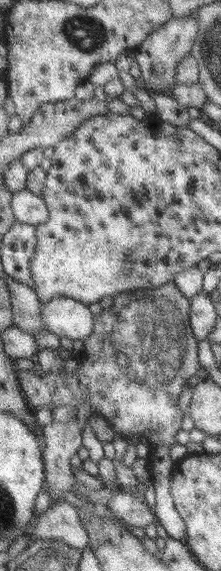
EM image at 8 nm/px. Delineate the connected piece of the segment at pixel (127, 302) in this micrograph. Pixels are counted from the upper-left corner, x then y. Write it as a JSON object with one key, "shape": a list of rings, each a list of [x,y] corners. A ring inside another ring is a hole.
{"shape":[[[173,281],[165,283],[163,286],[156,287],[155,289],[146,289],[146,290],[132,290],[130,293],[118,294],[113,296],[113,303],[109,308],[103,309],[102,312],[98,315],[95,315],[95,331],[88,335],[88,338],[84,339],[84,349],[80,354],[77,355],[80,360],[80,366],[77,373],[70,376],[65,372],[61,373],[44,373],[38,369],[19,371],[17,378],[19,379],[19,385],[24,389],[24,393],[27,394],[26,403],[30,407],[32,413],[36,412],[38,406],[48,406],[50,410],[56,409],[58,407],[67,407],[72,405],[75,409],[78,410],[80,404],[86,402],[92,406],[92,412],[96,412],[104,417],[104,419],[109,422],[110,426],[114,430],[115,434],[121,434],[127,443],[127,450],[124,455],[123,462],[128,467],[132,467],[132,463],[138,458],[136,445],[141,442],[141,437],[144,436],[144,432],[151,431],[156,433],[160,439],[158,445],[151,445],[150,447],[154,448],[149,455],[149,471],[151,475],[151,481],[154,484],[155,488],[155,501],[154,512],[156,516],[159,517],[160,525],[166,529],[168,535],[174,539],[180,540],[186,537],[186,526],[183,517],[179,515],[179,512],[175,509],[175,497],[171,493],[171,479],[172,471],[176,470],[176,464],[178,462],[176,459],[172,459],[172,447],[176,447],[176,434],[182,428],[182,419],[183,415],[178,409],[178,397],[181,395],[181,391],[185,390],[185,384],[190,377],[193,377],[198,372],[198,369],[201,368],[200,361],[198,361],[198,339],[196,339],[195,331],[192,331],[191,323],[191,299],[188,299],[188,296],[185,296],[183,292],[180,291],[178,285]]]}

